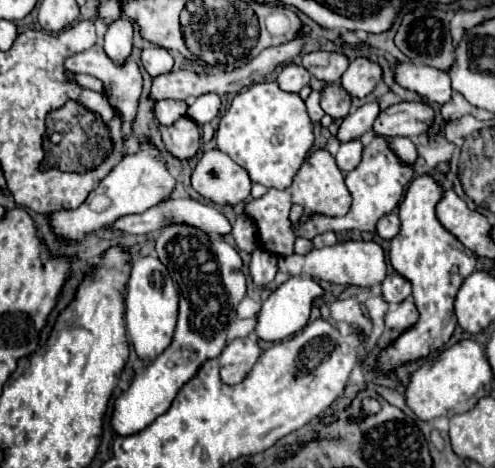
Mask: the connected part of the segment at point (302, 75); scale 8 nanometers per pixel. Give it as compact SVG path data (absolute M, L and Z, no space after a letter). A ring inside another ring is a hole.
M301 64L285 66L277 76L277 84L287 92L299 92L303 86L309 84L309 80L311 80L311 74Z

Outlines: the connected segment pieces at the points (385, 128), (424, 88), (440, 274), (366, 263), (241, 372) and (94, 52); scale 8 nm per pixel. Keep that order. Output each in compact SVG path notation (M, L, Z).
M399 102L389 106L377 116L373 130L375 134L385 138L393 138L393 136L413 138L425 134L433 124L433 118L435 112L425 102Z
M397 64L393 72L395 72L395 80L403 88L417 92L429 102L445 104L451 98L451 84L447 72L429 66L415 66L415 64Z
M429 174L415 176L409 184L403 202L399 204L401 232L391 240L389 260L391 266L413 284L413 298L419 310L419 320L415 326L405 330L387 350L381 352L377 368L393 370L407 360L417 360L433 350L443 348L451 338L457 318L453 312L453 302L463 280L475 272L477 256L465 248L453 234L449 234L435 216L435 206L443 196L443 188Z
M343 242L335 246L325 246L325 248L313 248L307 254L291 254L291 256L279 256L277 258L277 268L279 272L287 276L311 276L315 280L327 280L333 284L353 284L353 286L375 286L385 280L387 274L387 264L385 264L385 254L383 248L377 242Z
M255 336L237 338L227 342L225 350L219 356L219 368L221 368L221 380L229 386L239 384L245 380L245 376L251 372L253 364L257 362L261 350Z
M97 42L93 48L67 58L65 60L65 68L71 74L91 74L91 76L97 76L99 80L103 80L105 90L107 90L105 94L111 100L113 108L117 108L117 112L123 112L123 116L121 116L121 120L123 120L123 132L125 132L125 138L129 138L131 136L131 124L133 124L133 118L135 118L135 112L137 112L137 102L139 102L139 96L141 96L141 82L143 82L139 66L133 60L125 60L123 64L115 64L105 54L103 44Z

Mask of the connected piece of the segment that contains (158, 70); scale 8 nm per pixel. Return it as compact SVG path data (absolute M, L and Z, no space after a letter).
M159 46L145 48L143 54L141 54L141 62L153 78L159 76L159 74L165 74L165 72L171 72L174 65L171 54L165 48L159 48Z

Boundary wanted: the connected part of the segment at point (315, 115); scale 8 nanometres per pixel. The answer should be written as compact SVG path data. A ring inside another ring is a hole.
M311 92L309 94L309 98L305 100L305 104L307 104L307 112L309 112L309 116L311 116L311 120L313 122L319 122L321 118L323 118L323 110L321 110L321 106L319 106L319 92Z

